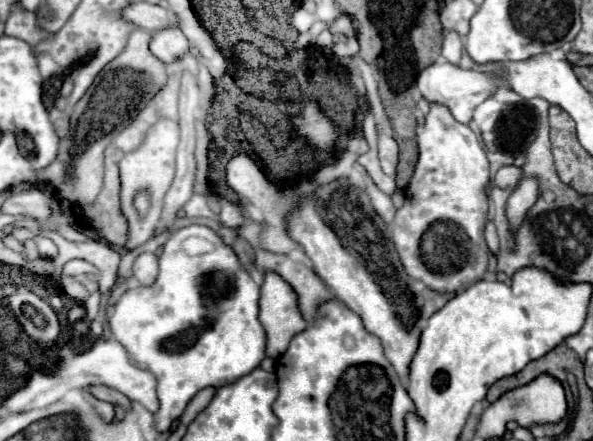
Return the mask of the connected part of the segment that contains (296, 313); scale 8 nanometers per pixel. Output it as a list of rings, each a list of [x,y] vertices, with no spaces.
[[[271,270],[265,272],[265,280],[263,280],[263,286],[261,286],[259,320],[261,320],[261,324],[267,332],[267,356],[271,356],[271,358],[279,358],[287,350],[291,338],[307,328],[307,322],[305,322],[301,308],[299,308],[297,292],[291,288],[289,282],[285,282],[279,274],[275,274]]]

